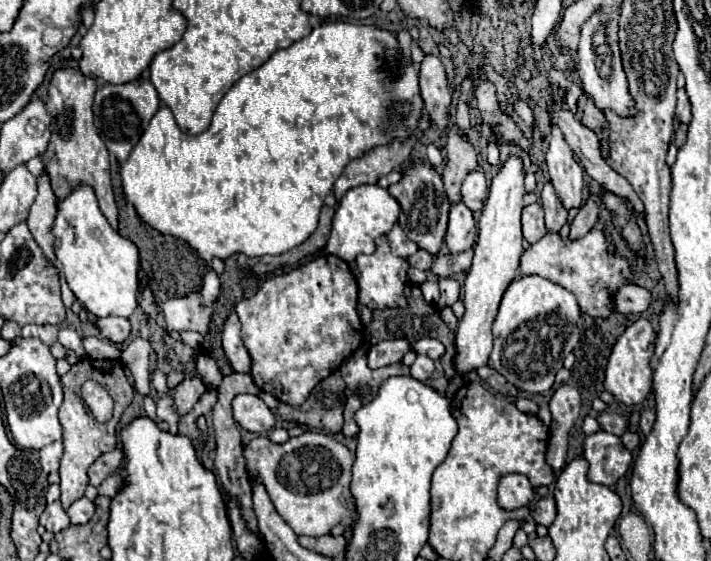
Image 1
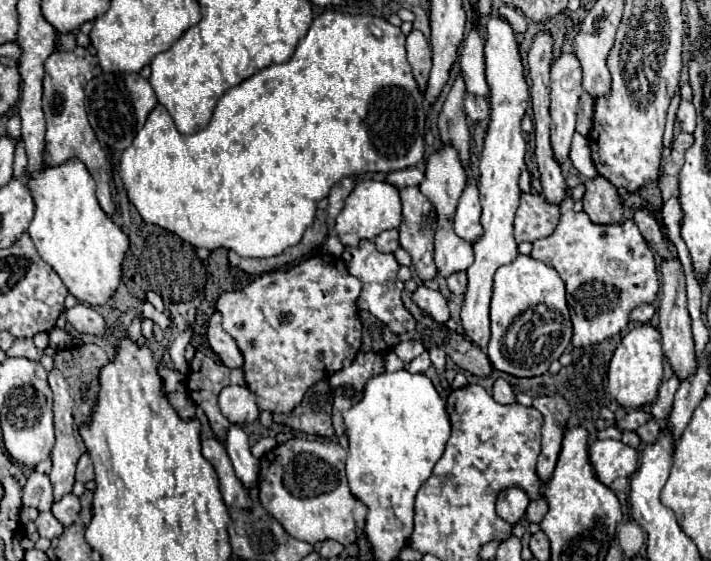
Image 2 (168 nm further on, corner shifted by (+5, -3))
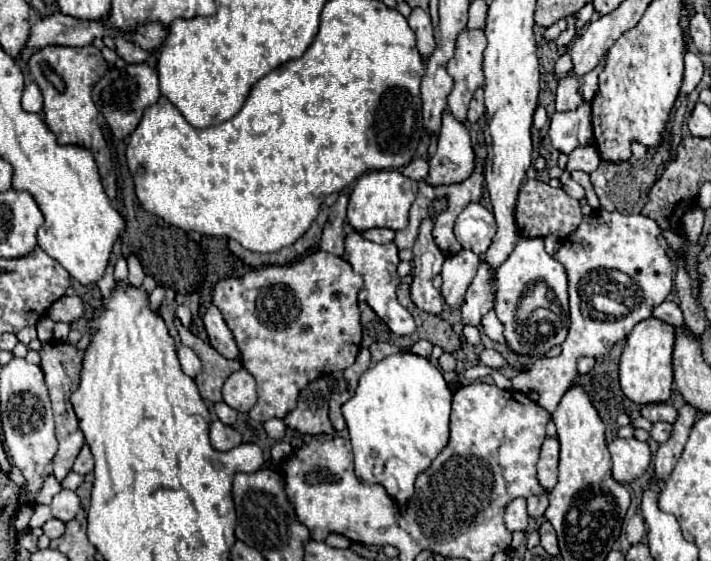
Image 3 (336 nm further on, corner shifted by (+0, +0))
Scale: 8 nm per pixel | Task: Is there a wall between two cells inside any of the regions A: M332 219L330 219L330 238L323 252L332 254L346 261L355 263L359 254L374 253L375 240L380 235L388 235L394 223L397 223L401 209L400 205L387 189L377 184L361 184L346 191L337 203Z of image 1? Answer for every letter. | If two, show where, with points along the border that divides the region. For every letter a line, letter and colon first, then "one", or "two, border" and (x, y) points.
A: one

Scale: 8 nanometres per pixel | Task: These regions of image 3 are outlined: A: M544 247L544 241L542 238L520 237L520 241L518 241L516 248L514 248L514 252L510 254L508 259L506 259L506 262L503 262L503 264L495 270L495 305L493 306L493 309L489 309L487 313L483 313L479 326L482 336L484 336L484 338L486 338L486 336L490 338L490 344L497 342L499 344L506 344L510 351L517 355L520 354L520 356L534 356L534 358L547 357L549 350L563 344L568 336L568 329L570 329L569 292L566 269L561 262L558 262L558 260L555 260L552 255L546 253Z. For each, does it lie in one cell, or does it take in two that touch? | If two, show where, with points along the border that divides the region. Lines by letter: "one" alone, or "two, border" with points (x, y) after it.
A: two, border (493, 309), (501, 324), (502, 339), (505, 343)

